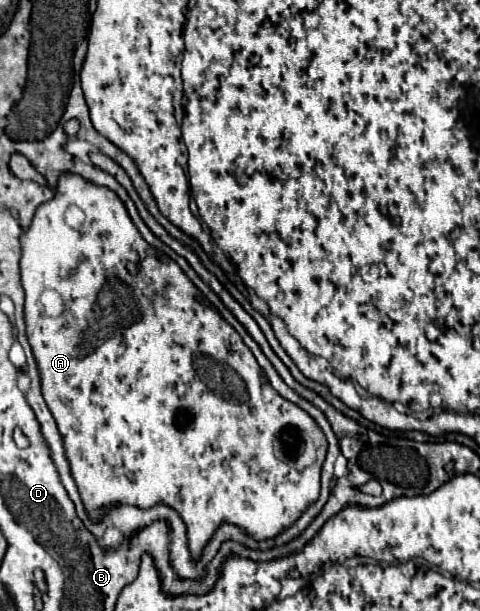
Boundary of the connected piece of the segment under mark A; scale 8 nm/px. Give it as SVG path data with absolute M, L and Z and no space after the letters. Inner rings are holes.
M63 174L59 178L55 200L41 204L35 212L35 220L31 222L31 228L23 232L21 248L23 248L21 284L25 290L25 322L27 322L29 344L33 348L33 354L37 354L35 358L41 374L43 398L49 410L53 412L53 417L59 422L57 426L65 440L67 458L71 460L71 472L75 476L75 484L79 488L81 500L87 504L87 508L91 506L93 512L99 512L103 504L115 504L115 500L123 500L123 504L139 504L139 508L151 508L151 504L159 504L159 500L163 500L183 516L183 522L187 524L191 556L193 560L199 560L203 544L207 544L207 540L213 536L215 528L223 524L223 520L231 520L231 524L239 524L249 536L255 536L255 540L265 540L277 536L283 528L287 528L287 524L291 524L291 520L295 520L295 516L299 516L299 512L303 512L303 508L307 508L307 504L311 504L311 500L319 496L319 472L327 454L327 440L323 432L319 432L315 420L311 420L307 412L295 408L295 404L283 400L283 396L279 396L273 390L267 376L259 368L253 352L243 344L235 328L231 328L231 324L223 320L223 316L217 310L211 308L209 300L187 278L187 274L179 268L175 260L167 258L165 264L157 254L157 250L143 240L133 220L129 218L127 208L123 206L119 196L115 196L115 192L97 186L93 182L87 182L77 174ZM71 204L79 206L85 212L85 222L79 228L69 228L63 220L63 212ZM47 288L59 292L61 298L67 300L65 312L57 318L47 316L39 302L41 292ZM71 300L77 300L77 308L69 306ZM127 328L131 330L133 336L123 336Z

